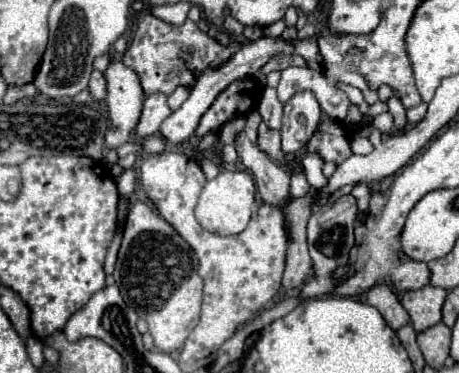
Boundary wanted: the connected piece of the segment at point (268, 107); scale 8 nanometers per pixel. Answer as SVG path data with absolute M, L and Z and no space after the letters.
M270 86L264 88L260 102L258 102L258 112L270 128L280 128L280 124L282 124L282 102L276 96L276 88L270 88Z

